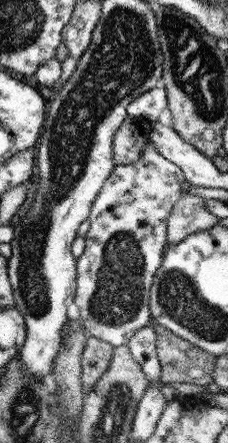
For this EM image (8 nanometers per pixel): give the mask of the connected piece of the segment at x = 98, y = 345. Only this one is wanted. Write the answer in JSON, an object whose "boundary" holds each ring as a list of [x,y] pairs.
{"boundary":[[[88,337],[83,355],[83,375],[81,376],[85,394],[92,390],[100,376],[106,372],[113,355],[113,348],[114,346],[109,342]]]}

